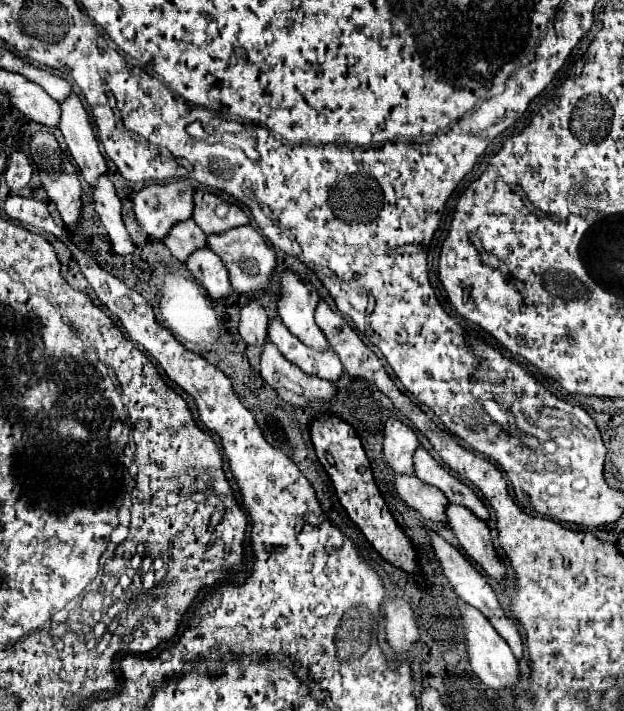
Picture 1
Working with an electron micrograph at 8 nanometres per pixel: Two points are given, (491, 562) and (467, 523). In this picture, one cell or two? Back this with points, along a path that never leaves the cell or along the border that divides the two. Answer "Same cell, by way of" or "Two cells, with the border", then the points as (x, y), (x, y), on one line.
Same cell, by way of (478, 544)

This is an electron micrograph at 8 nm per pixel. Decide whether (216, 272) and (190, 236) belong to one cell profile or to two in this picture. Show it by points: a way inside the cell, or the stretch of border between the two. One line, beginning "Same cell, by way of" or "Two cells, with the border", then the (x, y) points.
Two cells, with the border (186, 262), (186, 260), (189, 259), (189, 257), (195, 251), (198, 251), (202, 248), (208, 248)

